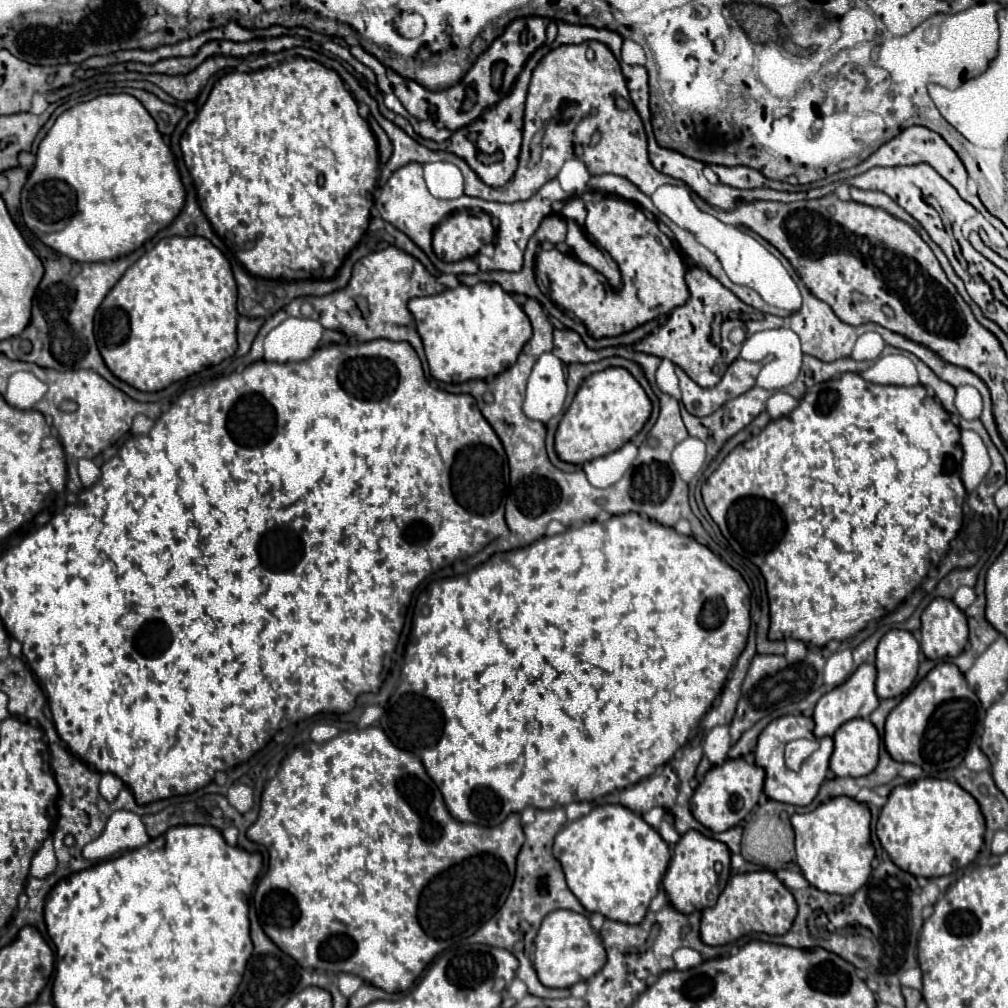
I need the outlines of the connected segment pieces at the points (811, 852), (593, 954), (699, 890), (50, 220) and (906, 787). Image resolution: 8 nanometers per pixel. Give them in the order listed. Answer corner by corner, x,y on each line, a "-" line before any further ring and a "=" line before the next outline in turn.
838,796
812,812
794,814
792,828
796,832
796,862
814,888
848,896
866,884
876,858
870,840
870,810
866,804
848,796
=
554,910
550,912
538,934
536,934
536,954
534,968
538,978
548,988
570,988
580,980
588,980
594,976
602,964
606,964
606,950
602,948
602,938
592,930
590,920
584,914
570,910
=
690,830
686,832
680,842
674,848
674,856
668,864
668,870
664,874
662,886
672,902
672,906
682,912
682,914
690,914
694,910
704,910
716,904
718,896
720,896
720,882
718,882
718,874
714,870
716,862
730,862
730,850
726,848
726,844
704,836
698,830
=
122,92
122,94
104,94
104,96
96,96
88,102
82,102
82,104
76,104
72,108
68,108
66,112
62,112
56,122
52,124
52,128
48,130
48,134
42,138
40,146
38,146
38,152
36,152
36,164
34,164
36,170
30,172
24,188
22,188
22,218
24,218
24,224
34,232
38,234
38,238
54,248
56,252
72,258
72,260
78,260
78,262
102,262
102,260
114,260
114,258
120,258
120,256
126,256
130,252
134,252
136,248
140,248
146,240
148,240
148,230
150,230
150,238
166,228
182,210
184,206
184,200
186,200
186,192
184,192
184,186
180,182
180,174
178,174
178,168
174,164
174,156
170,152
170,148
164,144
162,140
162,134
158,132
158,126
154,122
154,118
148,114
148,110
140,104
140,100
136,100
134,96
=
922,778
896,786
880,810
876,824
882,848
890,854
894,864
924,878
946,876
970,864
980,852
984,830
984,816
970,792
960,788
954,780
940,778

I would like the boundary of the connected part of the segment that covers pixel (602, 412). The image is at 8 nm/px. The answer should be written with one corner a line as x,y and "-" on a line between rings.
606,368
586,378
556,430
556,452
564,462
584,464
622,448
650,418
652,402
626,368

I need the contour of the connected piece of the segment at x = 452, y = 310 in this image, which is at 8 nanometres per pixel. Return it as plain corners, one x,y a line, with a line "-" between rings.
478,282
474,286
460,284
454,290
448,288
434,296
412,298
408,308
414,316
416,328
424,342
430,374
436,380
450,382
450,384
458,384
458,382
466,382
466,380
482,380
486,376
494,376
494,374
508,370
516,362
522,346
532,336
532,326
530,326
526,312
514,302
514,298
508,292
504,292
494,282

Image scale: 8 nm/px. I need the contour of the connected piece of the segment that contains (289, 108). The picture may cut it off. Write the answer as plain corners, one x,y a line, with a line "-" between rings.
294,58
290,62
280,62
278,66
266,66
266,68
252,70
252,72
230,72
230,74
222,76
214,84
214,88
212,88
208,100
204,102
202,110
198,112
198,116
186,128
186,134
180,140
180,146
182,146
184,162
194,178
200,208
208,216
216,234
224,240
224,244
234,252
234,256
254,276
284,278
284,280
302,280
302,278
330,280
338,272
346,254
358,244
364,230
368,228
370,210
374,204
372,194
374,194
374,188
378,182
376,138
374,138
368,122
358,114
358,104
352,98
350,90
344,86
342,78
334,70
322,66
316,60

